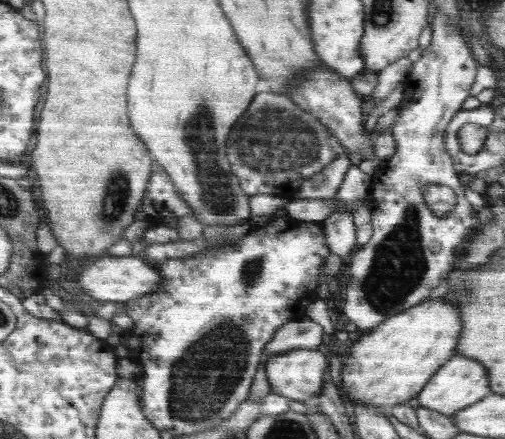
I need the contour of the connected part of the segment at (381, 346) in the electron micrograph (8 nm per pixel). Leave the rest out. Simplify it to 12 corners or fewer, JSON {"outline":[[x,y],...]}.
{"outline":[[434,293],[359,338],[355,404],[408,402],[452,359],[453,301]]}

